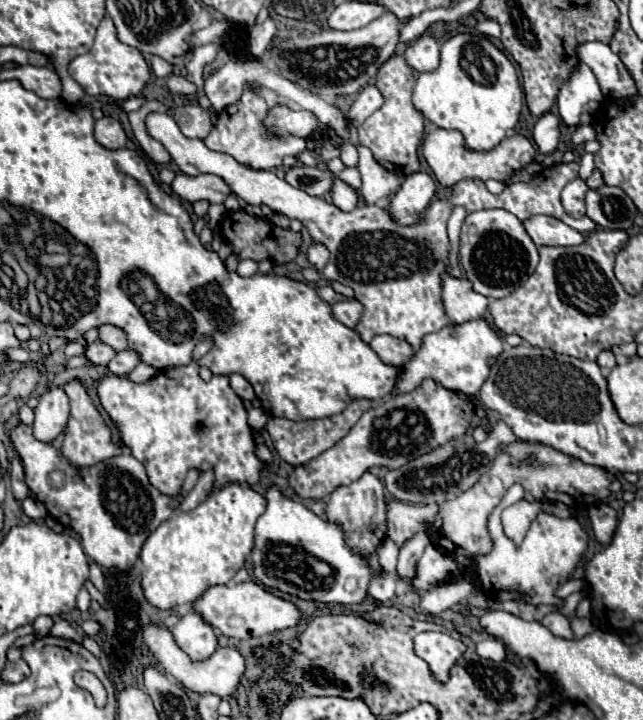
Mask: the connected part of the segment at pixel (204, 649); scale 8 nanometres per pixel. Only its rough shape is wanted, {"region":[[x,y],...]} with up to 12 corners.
{"region":[[196,612],[172,628],[176,644],[206,660],[218,646],[216,634]]}

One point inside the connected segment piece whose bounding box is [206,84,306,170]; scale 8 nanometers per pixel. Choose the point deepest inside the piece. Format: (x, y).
(239, 131)

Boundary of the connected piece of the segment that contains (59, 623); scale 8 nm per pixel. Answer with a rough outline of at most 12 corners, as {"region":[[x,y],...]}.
{"region":[[64,618],[56,620],[52,634],[60,638],[82,642]]}

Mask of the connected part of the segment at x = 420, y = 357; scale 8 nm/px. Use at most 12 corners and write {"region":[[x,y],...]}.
{"region":[[486,318],[428,334],[396,390],[476,396],[504,340]]}

